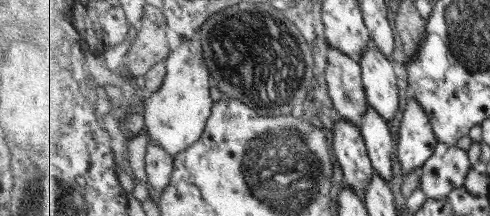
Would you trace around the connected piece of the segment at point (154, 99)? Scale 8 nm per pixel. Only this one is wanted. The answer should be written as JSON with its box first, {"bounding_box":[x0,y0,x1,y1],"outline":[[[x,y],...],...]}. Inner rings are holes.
{"bounding_box":[143,38,214,157],"outline":[[[181,38],[181,43],[171,51],[165,59],[167,75],[159,91],[143,94],[144,127],[148,133],[149,142],[160,143],[162,148],[172,157],[178,157],[182,151],[189,149],[198,139],[202,138],[210,121],[214,107],[211,99],[211,73],[205,65],[206,61],[201,50],[200,54],[187,52],[187,38]]]}

